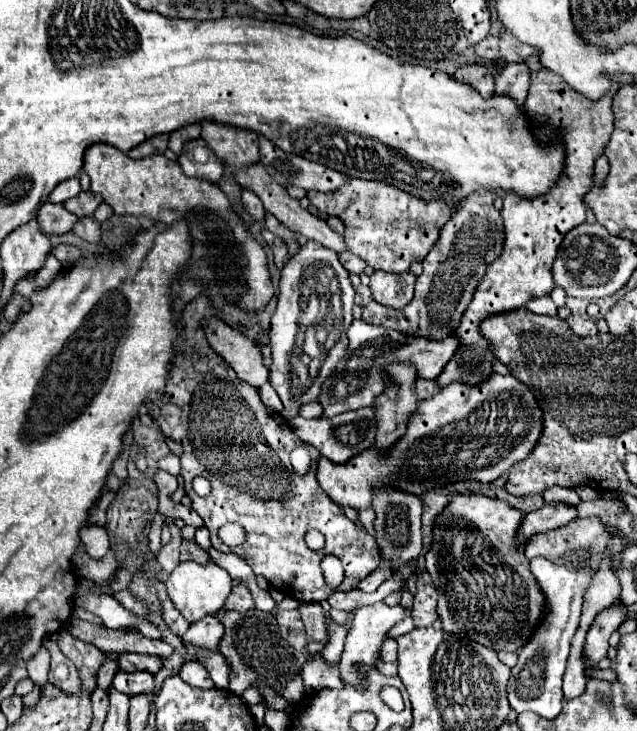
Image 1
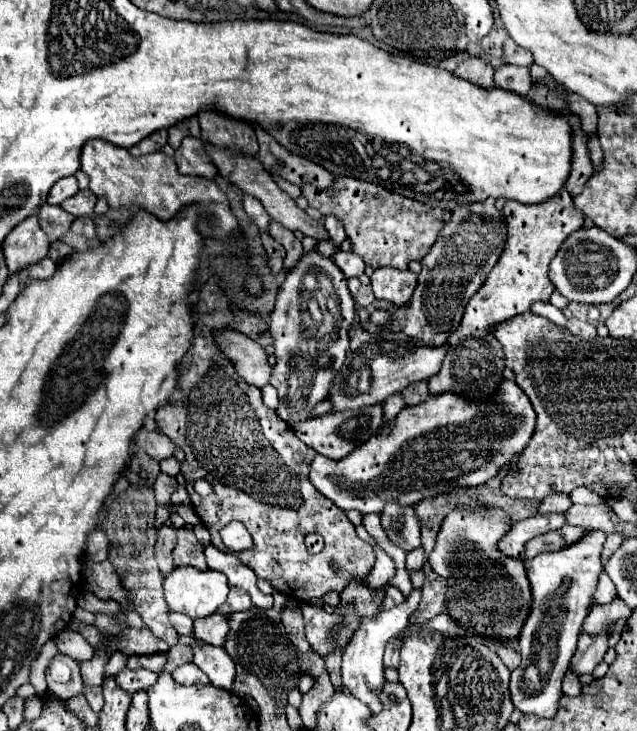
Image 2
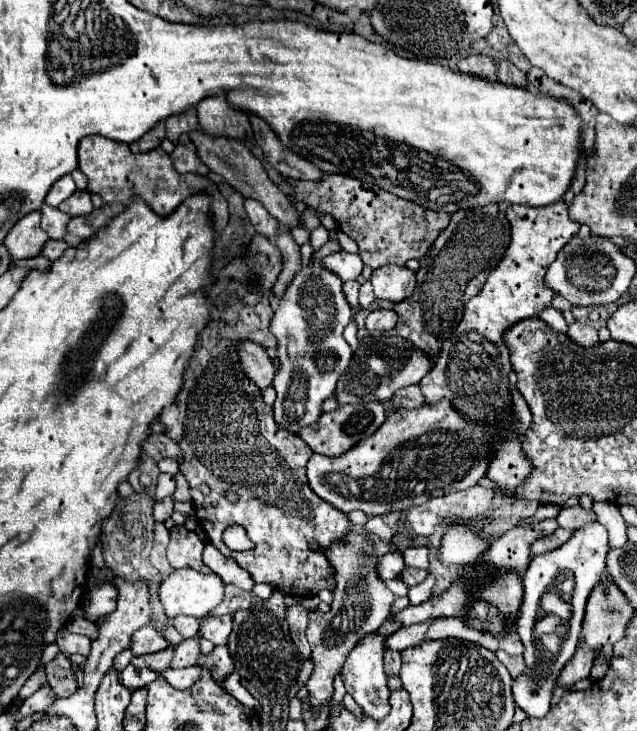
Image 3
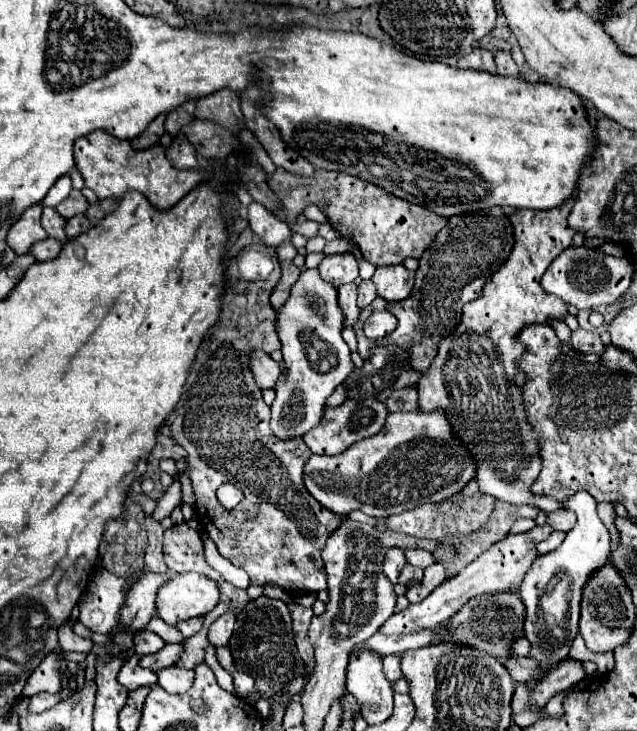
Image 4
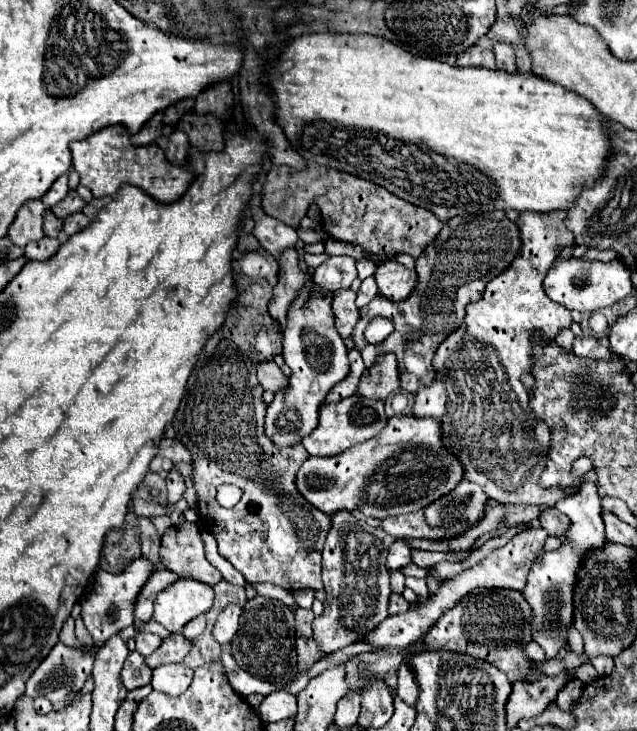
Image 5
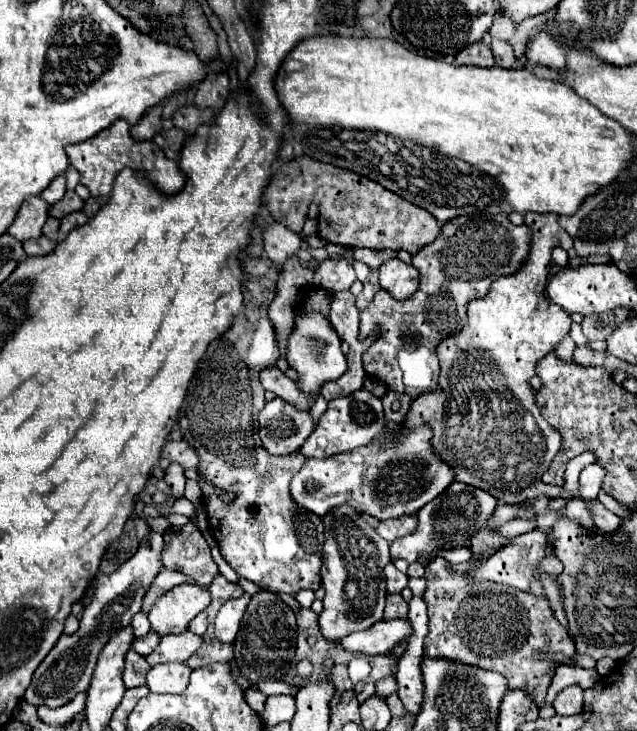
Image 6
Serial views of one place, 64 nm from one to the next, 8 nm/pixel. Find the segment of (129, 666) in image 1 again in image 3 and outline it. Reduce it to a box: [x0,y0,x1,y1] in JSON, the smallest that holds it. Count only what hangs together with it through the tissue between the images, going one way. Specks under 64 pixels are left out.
[132,646,174,672]

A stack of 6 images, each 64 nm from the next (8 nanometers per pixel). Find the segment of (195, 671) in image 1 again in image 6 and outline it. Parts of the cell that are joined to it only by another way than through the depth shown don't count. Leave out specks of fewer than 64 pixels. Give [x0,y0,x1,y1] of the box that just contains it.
[146,662,190,694]

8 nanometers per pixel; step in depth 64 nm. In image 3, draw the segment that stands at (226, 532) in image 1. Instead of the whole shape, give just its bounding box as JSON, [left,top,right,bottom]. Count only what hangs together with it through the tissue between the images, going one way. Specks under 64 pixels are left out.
[223,526,253,551]

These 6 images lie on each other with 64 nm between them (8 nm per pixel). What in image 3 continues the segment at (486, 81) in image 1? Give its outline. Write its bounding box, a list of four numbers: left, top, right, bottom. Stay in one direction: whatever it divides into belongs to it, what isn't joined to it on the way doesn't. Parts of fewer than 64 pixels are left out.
[458,54,496,80]

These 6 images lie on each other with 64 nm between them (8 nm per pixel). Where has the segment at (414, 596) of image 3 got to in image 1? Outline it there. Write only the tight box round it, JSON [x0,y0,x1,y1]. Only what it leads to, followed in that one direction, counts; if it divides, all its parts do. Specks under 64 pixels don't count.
[340,602,406,690]

